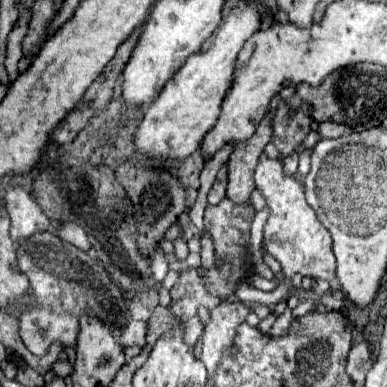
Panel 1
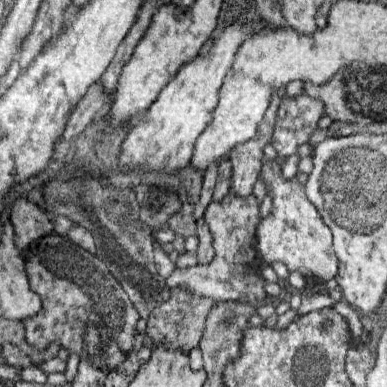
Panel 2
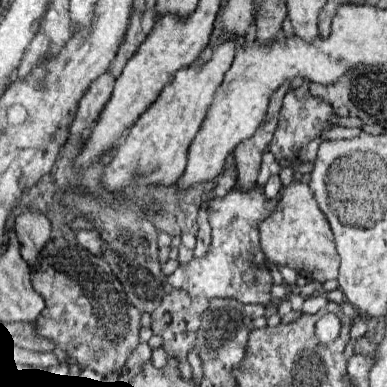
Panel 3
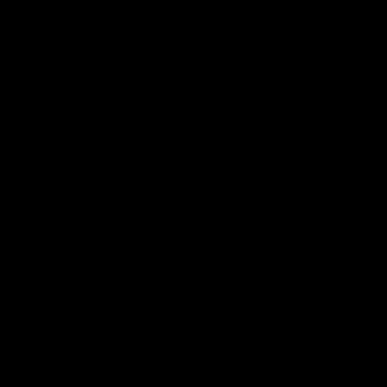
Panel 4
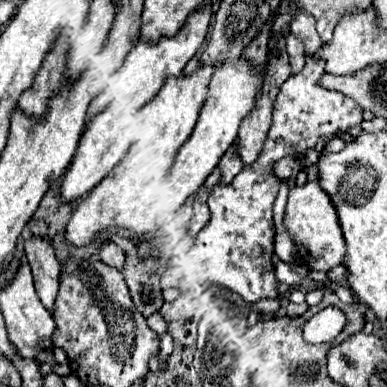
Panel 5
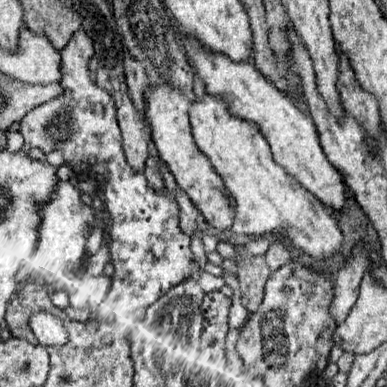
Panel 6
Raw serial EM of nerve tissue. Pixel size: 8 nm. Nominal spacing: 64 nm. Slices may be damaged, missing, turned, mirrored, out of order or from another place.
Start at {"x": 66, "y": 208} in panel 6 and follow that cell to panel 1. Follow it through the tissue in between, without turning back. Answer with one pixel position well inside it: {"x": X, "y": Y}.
{"x": 293, "y": 236}

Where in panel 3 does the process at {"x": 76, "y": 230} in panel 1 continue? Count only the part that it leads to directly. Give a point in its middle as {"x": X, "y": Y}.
{"x": 92, "y": 240}

